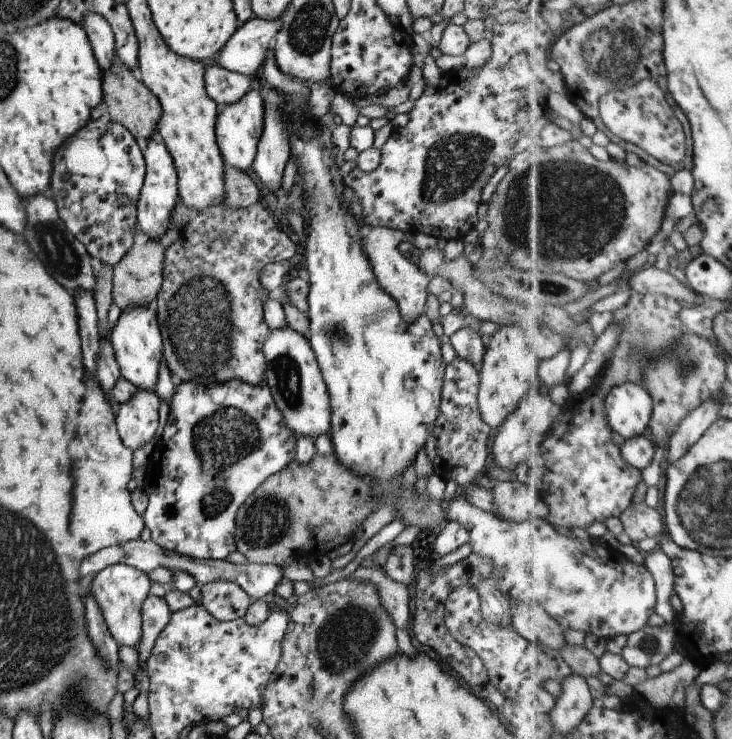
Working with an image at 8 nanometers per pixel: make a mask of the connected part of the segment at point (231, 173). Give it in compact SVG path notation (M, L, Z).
M224 163L224 200L222 204L226 208L248 208L258 202L262 195L262 188L259 183L250 178L246 171L233 168Z

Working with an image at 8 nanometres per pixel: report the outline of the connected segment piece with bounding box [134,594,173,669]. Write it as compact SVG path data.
M149 594L142 604L142 638L134 648L138 652L138 666L144 669L147 665L150 652L152 652L160 632L166 628L170 620L168 604L163 598Z

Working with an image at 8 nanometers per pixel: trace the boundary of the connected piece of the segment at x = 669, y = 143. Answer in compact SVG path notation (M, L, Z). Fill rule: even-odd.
M648 78L630 90L614 89L602 98L602 118L608 128L620 138L644 147L662 163L676 166L687 158L686 132L668 104L666 92L655 78Z

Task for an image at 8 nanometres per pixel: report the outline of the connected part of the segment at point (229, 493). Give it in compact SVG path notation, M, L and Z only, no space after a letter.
M230 379L224 384L208 384L208 386L196 384L196 382L183 381L180 384L176 384L174 393L169 400L169 414L160 440L162 440L163 450L155 452L153 457L151 458L150 456L147 464L145 464L145 478L142 485L144 492L148 496L148 506L142 518L146 528L151 532L151 540L156 542L160 548L172 550L194 559L224 560L229 554L238 550L236 548L236 515L238 514L238 509L266 478L276 474L276 472L280 472L280 470L284 470L292 460L295 460L296 440L298 440L298 437L286 426L284 416L278 410L268 384L262 382L260 386L250 386L250 384L242 382L242 380Z

